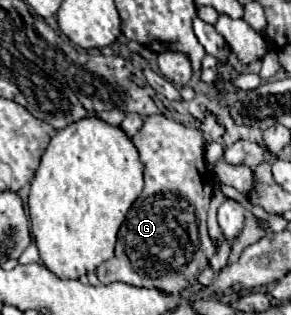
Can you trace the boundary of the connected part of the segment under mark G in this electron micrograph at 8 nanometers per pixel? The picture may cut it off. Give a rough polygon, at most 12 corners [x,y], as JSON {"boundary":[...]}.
{"boundary":[[163,114],[133,142],[145,188],[103,286],[197,282],[213,184],[201,130]]}

